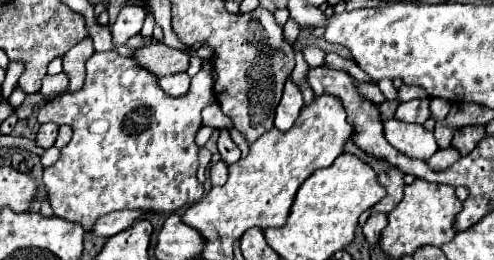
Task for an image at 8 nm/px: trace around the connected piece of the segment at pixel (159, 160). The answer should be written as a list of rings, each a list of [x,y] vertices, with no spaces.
[[[114,50],[94,52],[86,62],[86,72],[88,76],[80,90],[54,98],[38,112],[40,124],[68,125],[74,132],[72,140],[60,150],[58,162],[44,170],[44,184],[54,214],[68,222],[78,222],[84,230],[92,230],[96,218],[116,210],[144,208],[154,212],[176,212],[198,202],[204,196],[204,188],[196,180],[200,148],[194,138],[202,126],[200,112],[215,101],[211,74],[200,70],[191,78],[188,94],[172,98],[158,86],[154,74]]]

